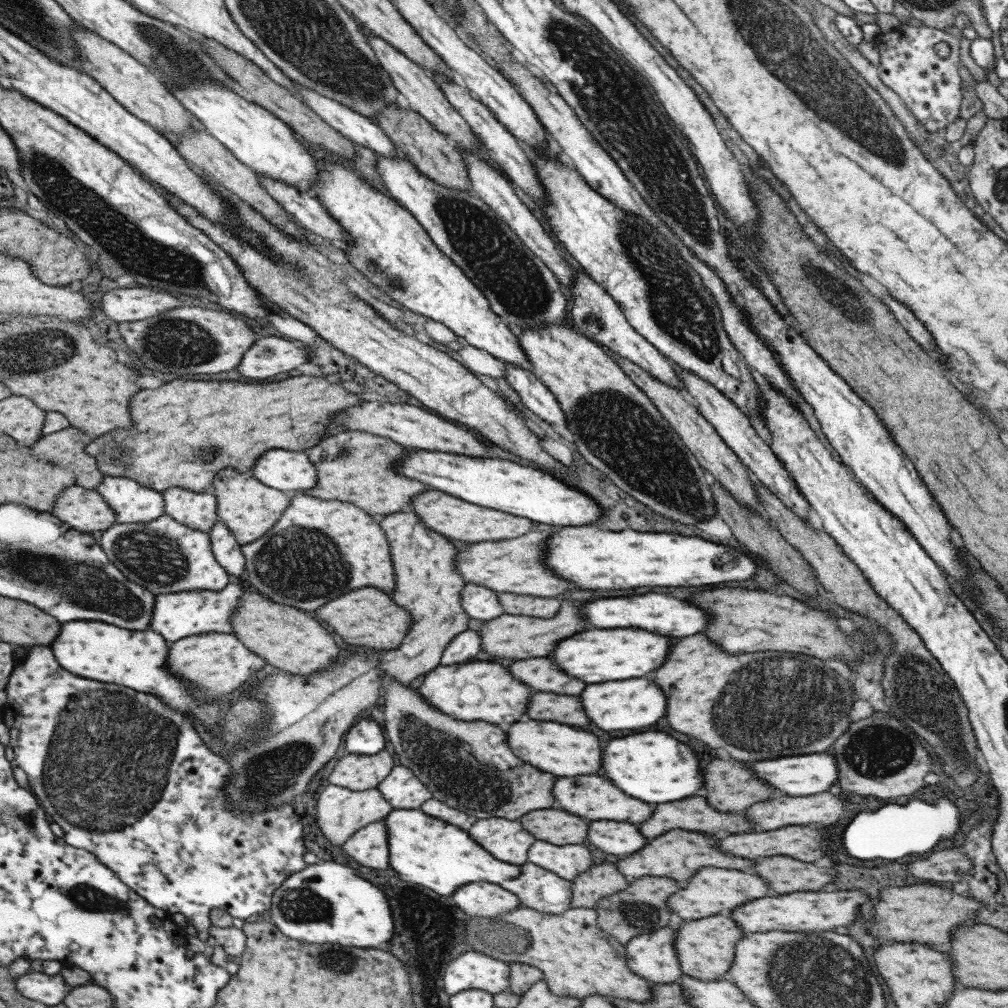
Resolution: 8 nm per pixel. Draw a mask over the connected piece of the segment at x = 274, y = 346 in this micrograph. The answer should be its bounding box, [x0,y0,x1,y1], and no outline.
[235,335,309,380]

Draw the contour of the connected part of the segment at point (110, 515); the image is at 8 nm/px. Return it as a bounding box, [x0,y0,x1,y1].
[49,485,116,533]

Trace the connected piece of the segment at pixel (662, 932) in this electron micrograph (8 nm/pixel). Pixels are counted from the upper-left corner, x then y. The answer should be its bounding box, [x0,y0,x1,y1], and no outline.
[624,926,682,984]

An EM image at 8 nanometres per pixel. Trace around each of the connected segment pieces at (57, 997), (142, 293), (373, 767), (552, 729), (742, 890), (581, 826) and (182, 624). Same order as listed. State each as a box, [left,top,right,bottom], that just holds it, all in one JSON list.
[[14,969,70,1007],[101,286,181,323],[327,749,393,791],[505,718,601,776],[667,868,771,920],[518,808,589,845],[148,578,247,643]]

